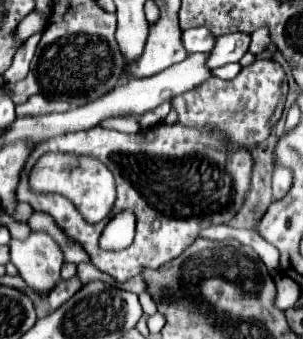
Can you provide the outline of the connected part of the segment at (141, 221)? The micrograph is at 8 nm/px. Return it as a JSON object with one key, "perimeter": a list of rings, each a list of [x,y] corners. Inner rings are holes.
{"perimeter":[[[163,122],[137,134],[121,134],[97,126],[91,130],[61,134],[37,144],[21,172],[17,198],[19,202],[31,204],[33,210],[49,214],[69,240],[81,244],[101,272],[109,274],[117,282],[127,282],[133,276],[143,274],[143,270],[159,268],[183,254],[209,224],[229,224],[245,204],[245,196],[251,186],[251,168],[251,152],[245,148],[233,150],[225,134],[219,130],[187,128],[179,122]],[[45,152],[91,154],[113,172],[117,178],[117,208],[109,216],[115,216],[125,208],[133,210],[137,216],[137,234],[129,248],[119,252],[101,250],[99,236],[109,222],[107,218],[97,224],[89,224],[81,214],[77,214],[77,208],[69,198],[61,194],[33,194],[33,190],[29,190],[29,170]],[[153,220],[161,220],[161,228],[157,232],[151,230]]]}

